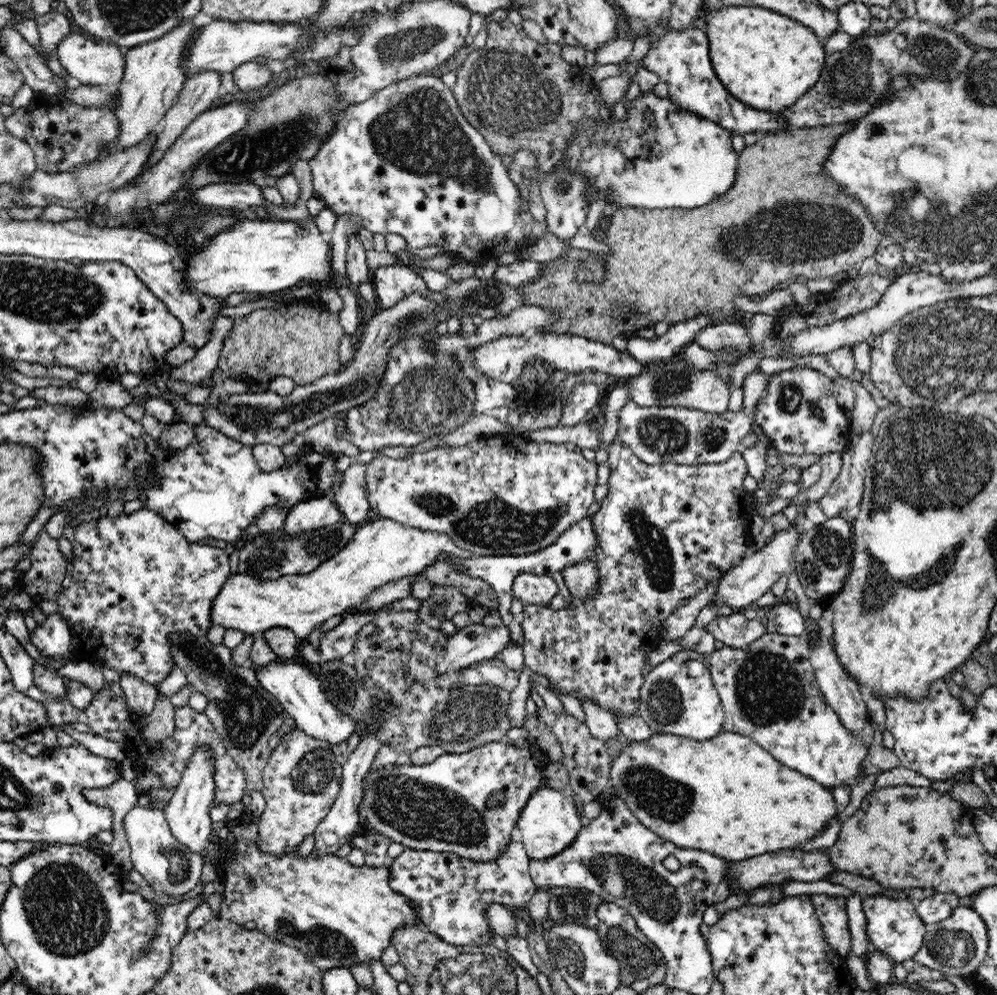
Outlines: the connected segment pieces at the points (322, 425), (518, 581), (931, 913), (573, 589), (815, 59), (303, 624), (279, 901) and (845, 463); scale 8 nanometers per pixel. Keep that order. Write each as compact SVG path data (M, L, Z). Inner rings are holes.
M328 416L303 432L304 442L312 451L323 454L330 452L342 458L356 458L362 450L346 439L336 437L334 430L336 430L336 418Z
M522 573L516 576L512 585L512 598L519 598L524 604L549 604L558 594L558 584L550 575Z
M935 892L932 896L915 903L915 909L921 921L926 924L942 922L964 901L953 892Z
M580 561L561 572L566 588L576 597L585 599L597 591L599 572L594 561Z
M752 4L729 5L718 10L703 8L707 28L700 32L709 40L709 51L713 69L720 82L742 103L752 108L778 113L800 98L820 78L826 52L816 33L804 24L792 20L773 10Z
M379 515L376 520L367 520L358 524L348 544L308 574L286 575L276 580L260 579L250 573L239 572L229 575L220 592L217 592L216 598L211 602L211 624L224 626L225 629L241 630L254 636L271 628L284 627L293 630L301 641L306 641L315 626L319 626L336 614L346 612L348 608L362 604L382 584L422 573L424 568L438 560L440 553L448 553L459 559L470 559L475 556L469 550L456 546L456 543L446 534L404 526L395 520Z
M248 815L234 820L226 819L225 826L228 829L227 837L219 842L220 854L224 845L224 858L218 862L218 877L224 883L224 898L217 918L232 920L239 925L249 920L256 922L256 929L274 941L297 948L320 970L336 967L348 969L355 964L369 966L372 960L381 962L384 950L392 945L392 933L398 927L421 923L409 900L391 889L388 864L380 868L352 866L347 858L334 853L318 855L312 852L300 857L297 849L282 856L270 855L258 847L256 838L259 824Z
M871 430L848 439L847 447L841 453L840 473L818 501L828 518L860 506L872 444L875 444L875 437Z

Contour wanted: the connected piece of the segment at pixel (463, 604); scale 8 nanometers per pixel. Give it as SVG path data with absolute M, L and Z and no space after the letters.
M433 584L430 598L421 600L417 615L426 626L438 630L442 622L451 620L454 614L467 608L467 596L458 589L446 585Z

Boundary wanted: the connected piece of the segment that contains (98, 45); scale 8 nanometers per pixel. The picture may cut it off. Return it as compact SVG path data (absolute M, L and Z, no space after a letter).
M72 32L58 44L55 52L62 68L67 71L74 83L84 86L112 86L118 84L124 74L124 57L120 46L108 44L106 41L94 42L85 35Z

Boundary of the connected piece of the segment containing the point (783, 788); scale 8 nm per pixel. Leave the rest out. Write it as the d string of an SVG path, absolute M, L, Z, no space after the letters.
M722 730L718 736L698 742L692 738L684 736L671 736L668 733L654 732L650 740L646 742L630 742L628 746L622 748L620 756L613 758L609 768L609 784L614 788L614 797L618 797L625 802L625 805L636 815L636 819L645 827L655 832L664 840L673 842L678 847L692 848L709 852L714 856L719 856L724 860L746 860L753 856L761 855L765 852L774 852L776 848L799 848L799 844L807 842L818 834L824 836L828 832L836 832L838 824L838 814L840 806L834 801L829 788L823 784L812 780L809 776L801 775L800 772L788 768L776 758L772 757L764 748L760 747L748 736L741 736L740 733Z

